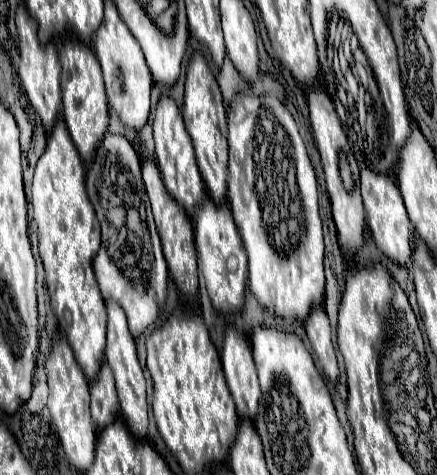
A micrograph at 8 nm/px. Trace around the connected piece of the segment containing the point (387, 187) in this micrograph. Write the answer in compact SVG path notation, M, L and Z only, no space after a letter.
M368 167L362 169L362 199L366 207L366 221L372 231L372 237L378 245L378 249L390 257L392 261L400 265L408 265L408 259L412 255L410 247L410 237L412 237L412 223L408 219L402 195L390 175L378 175L370 171Z

